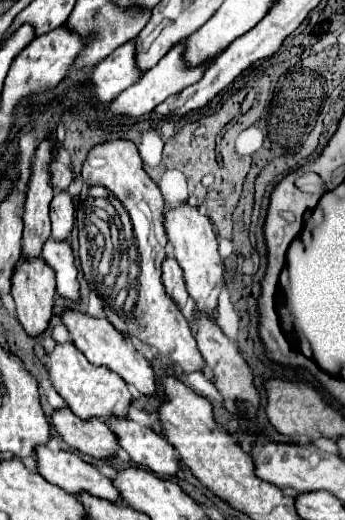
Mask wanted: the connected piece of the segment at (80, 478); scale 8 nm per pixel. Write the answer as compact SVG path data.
M45 445L35 447L37 457L37 471L51 481L53 485L59 485L61 489L69 493L89 491L95 497L117 501L117 489L113 487L111 479L101 475L93 465L79 459L71 451L51 451Z

